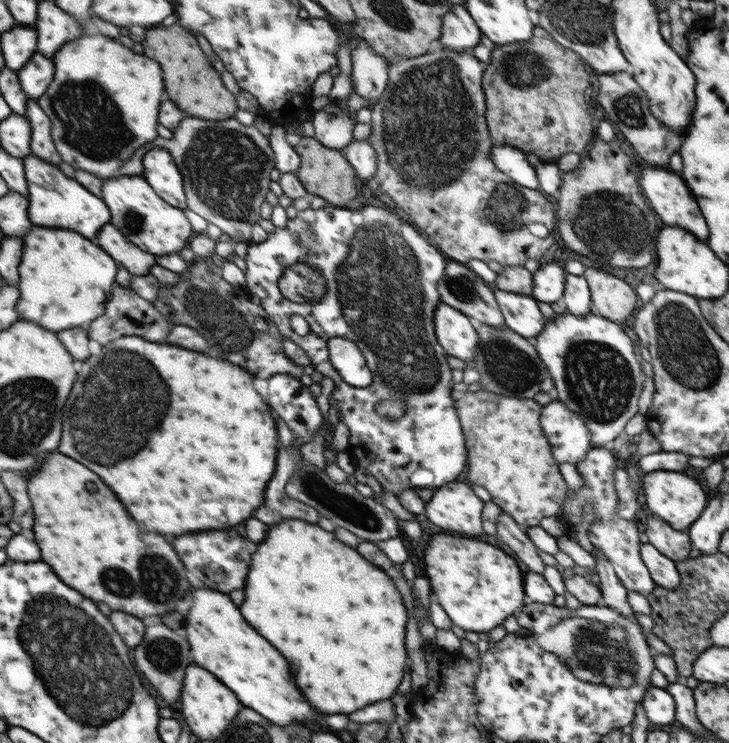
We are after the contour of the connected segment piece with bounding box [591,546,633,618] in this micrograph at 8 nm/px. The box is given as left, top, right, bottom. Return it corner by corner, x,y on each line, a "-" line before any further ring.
593,546
593,550
595,551
591,553
591,556
595,558
595,571
599,577
602,596
601,604
615,609
623,617
632,618
633,612
629,604
627,604
627,598
625,596
627,590
623,588
621,581
616,577
615,571
613,571
613,567
609,563
609,559
597,547

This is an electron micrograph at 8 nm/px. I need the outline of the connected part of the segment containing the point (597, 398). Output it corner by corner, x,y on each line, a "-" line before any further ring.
564,310
563,314
548,319
545,328
535,337
535,342
535,352
545,365
557,392
556,400
561,400
571,412
586,422
591,432
591,445
605,444
617,438
623,426
637,412
637,396
643,382
643,374
633,356
633,346
625,332
615,322
593,312
581,318

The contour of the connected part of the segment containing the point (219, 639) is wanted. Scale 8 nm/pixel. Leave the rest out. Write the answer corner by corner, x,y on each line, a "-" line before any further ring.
195,588
189,590
189,602
183,628
189,640
189,656
193,656
195,666
213,672
245,708
251,708
269,722
273,720
273,724
285,726
293,720
321,722
321,716
315,714
297,692
281,654
245,624
239,608
231,604
229,596
209,588

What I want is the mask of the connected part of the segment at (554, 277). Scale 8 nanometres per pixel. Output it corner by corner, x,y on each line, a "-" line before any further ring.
557,263
540,265
531,275
530,297
545,304
560,303
565,271

